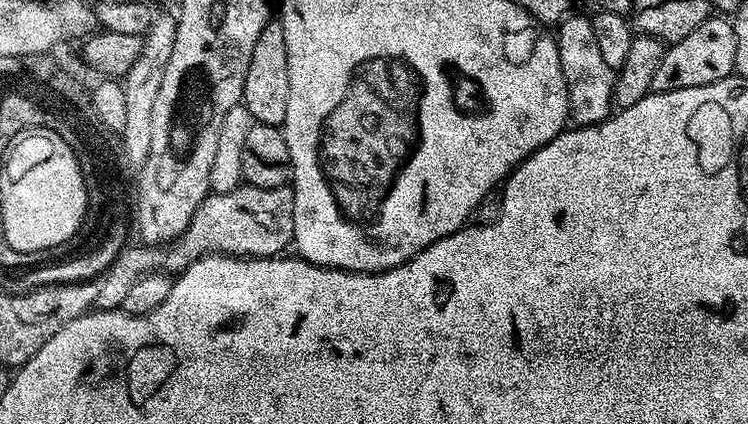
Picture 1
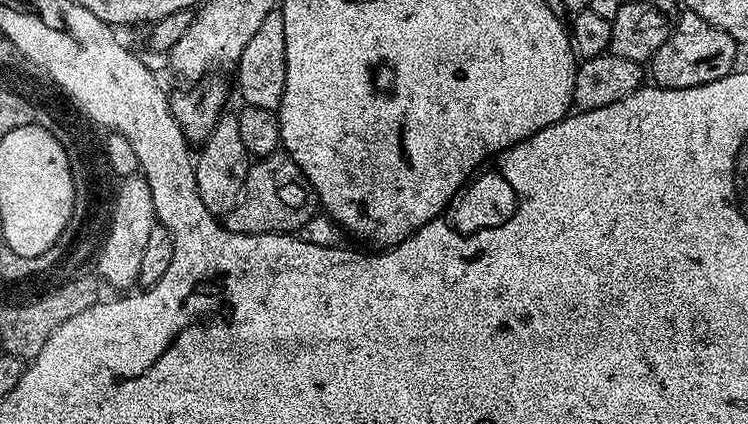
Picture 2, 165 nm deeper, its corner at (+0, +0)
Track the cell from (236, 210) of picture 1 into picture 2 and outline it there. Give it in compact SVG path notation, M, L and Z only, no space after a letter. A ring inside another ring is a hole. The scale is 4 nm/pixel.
M277 150L249 165L244 196L225 215L224 225L232 233L292 234L299 231L312 216L317 215L318 205L316 191L310 186L304 172L292 156L283 150Z

